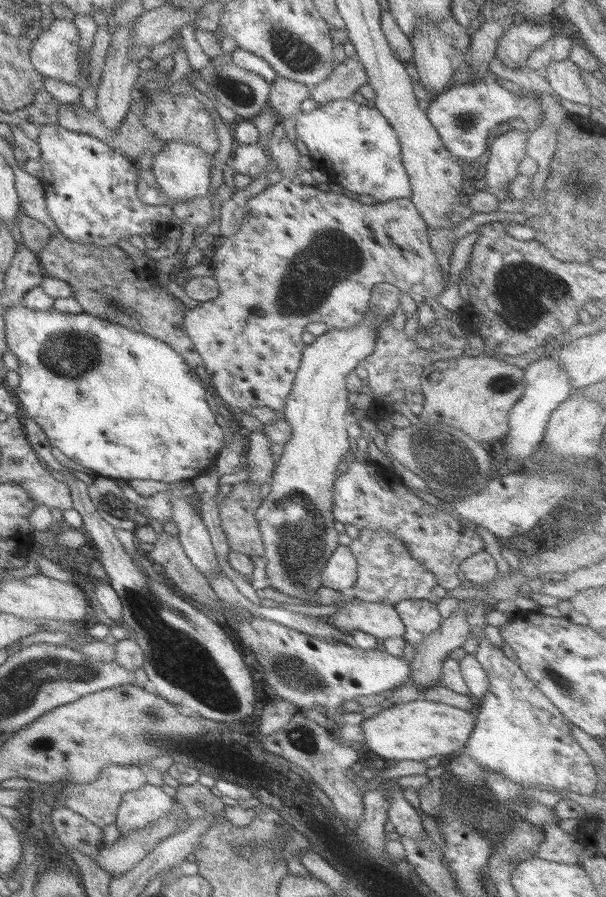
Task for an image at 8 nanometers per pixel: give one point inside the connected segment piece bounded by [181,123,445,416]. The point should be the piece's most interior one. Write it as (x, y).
(300, 255)

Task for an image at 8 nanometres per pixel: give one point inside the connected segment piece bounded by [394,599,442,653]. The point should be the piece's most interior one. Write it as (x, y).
(420, 617)

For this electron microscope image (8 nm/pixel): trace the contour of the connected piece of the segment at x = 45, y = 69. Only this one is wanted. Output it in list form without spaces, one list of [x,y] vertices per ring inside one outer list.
[[[54,19],[45,32],[39,31],[29,50],[29,62],[43,79],[65,82],[77,87],[81,82],[76,61],[79,36],[73,22]]]

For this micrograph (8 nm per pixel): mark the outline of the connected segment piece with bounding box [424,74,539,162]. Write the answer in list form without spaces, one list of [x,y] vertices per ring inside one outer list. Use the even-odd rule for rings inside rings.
[[[489,78],[467,84],[453,84],[449,89],[439,93],[430,100],[429,108],[424,110],[431,125],[438,132],[440,141],[453,158],[459,161],[470,161],[481,156],[487,149],[487,136],[497,124],[505,121],[522,120],[529,130],[537,127],[539,106],[529,96],[517,96],[504,90],[498,82]]]

